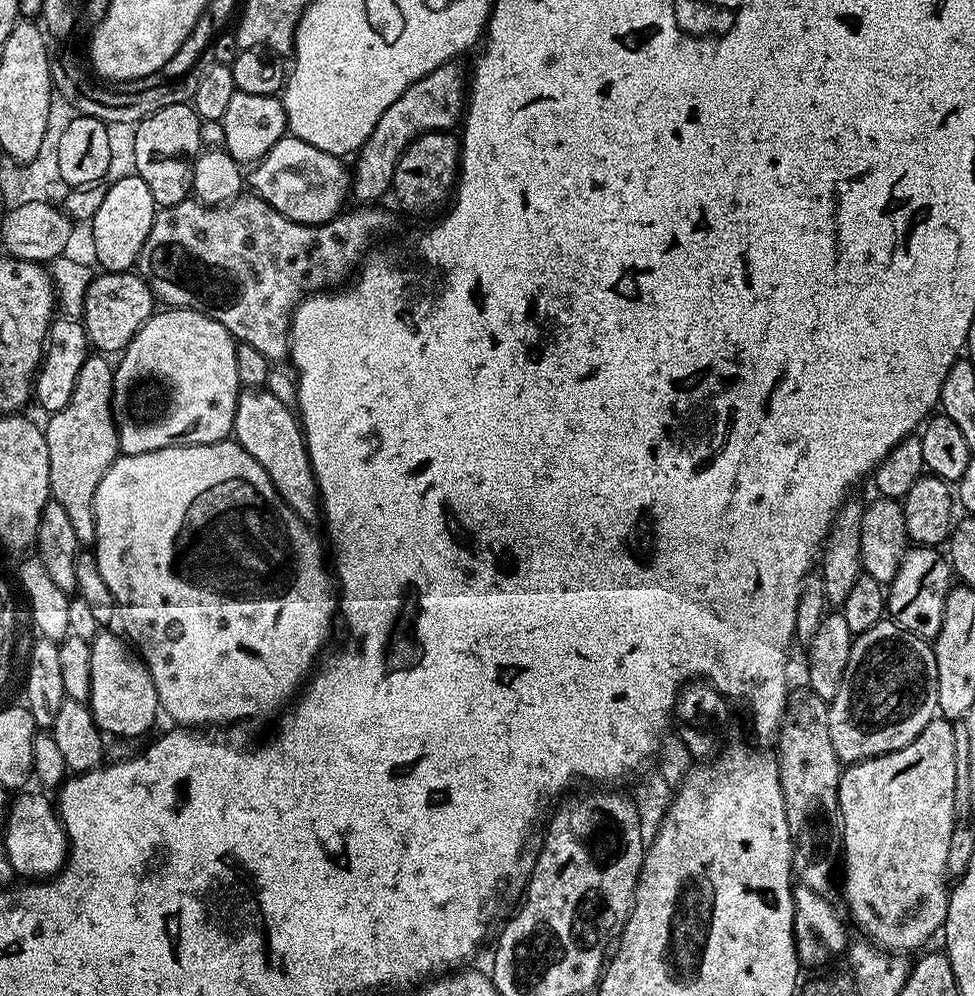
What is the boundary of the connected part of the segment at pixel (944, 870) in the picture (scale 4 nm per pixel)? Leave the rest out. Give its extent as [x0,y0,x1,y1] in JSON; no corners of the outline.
[840,718,956,954]

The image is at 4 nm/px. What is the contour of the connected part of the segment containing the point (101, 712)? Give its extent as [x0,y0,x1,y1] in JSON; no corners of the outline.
[86,630,161,737]

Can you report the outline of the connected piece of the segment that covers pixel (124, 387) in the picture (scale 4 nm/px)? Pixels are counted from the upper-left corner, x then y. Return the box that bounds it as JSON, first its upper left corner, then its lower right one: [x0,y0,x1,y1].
[112,307,242,456]

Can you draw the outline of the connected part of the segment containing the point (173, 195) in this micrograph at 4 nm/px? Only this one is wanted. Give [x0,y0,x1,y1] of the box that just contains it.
[134,102,202,208]

